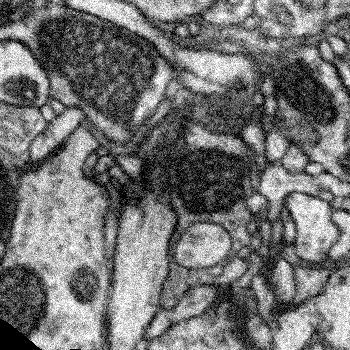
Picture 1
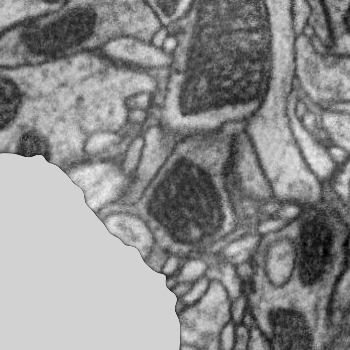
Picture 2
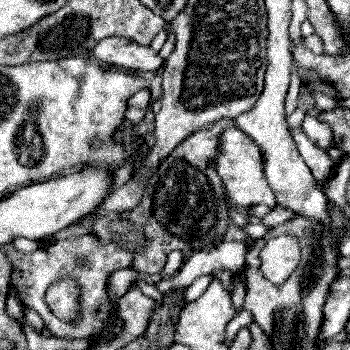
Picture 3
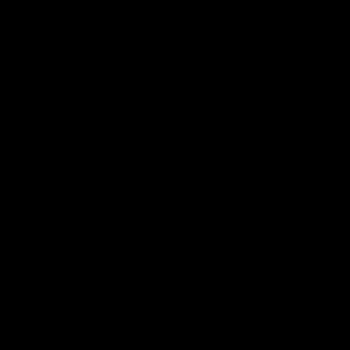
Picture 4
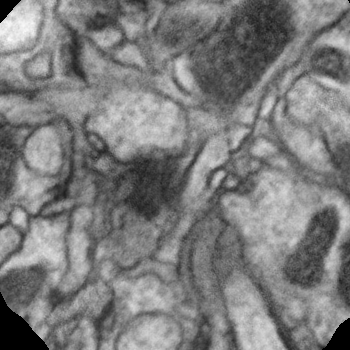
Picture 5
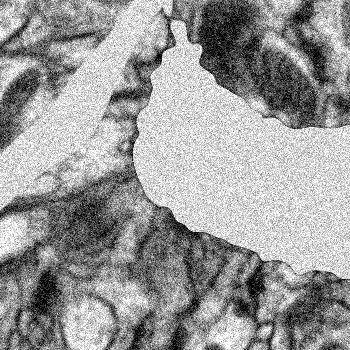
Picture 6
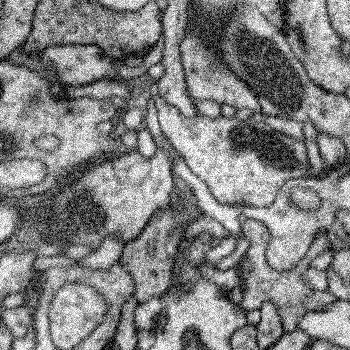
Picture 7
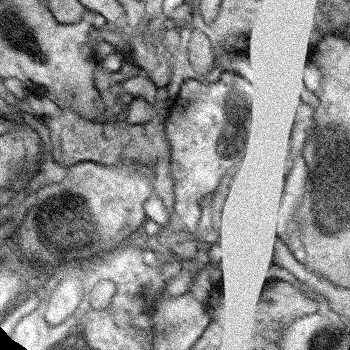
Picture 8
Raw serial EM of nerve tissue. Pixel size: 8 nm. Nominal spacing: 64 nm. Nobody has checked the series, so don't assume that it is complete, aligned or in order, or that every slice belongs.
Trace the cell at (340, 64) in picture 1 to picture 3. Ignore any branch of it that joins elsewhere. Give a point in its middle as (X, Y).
(338, 311)

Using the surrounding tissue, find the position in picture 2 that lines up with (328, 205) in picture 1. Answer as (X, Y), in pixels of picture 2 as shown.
(230, 321)

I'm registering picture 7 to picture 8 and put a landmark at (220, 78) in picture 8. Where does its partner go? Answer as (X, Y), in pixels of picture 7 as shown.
(292, 178)

